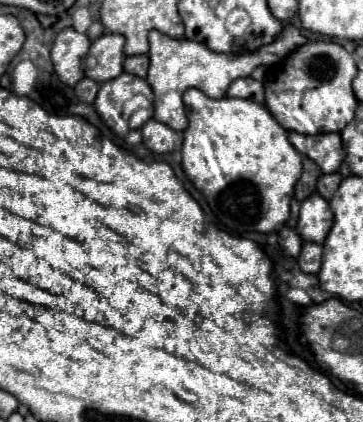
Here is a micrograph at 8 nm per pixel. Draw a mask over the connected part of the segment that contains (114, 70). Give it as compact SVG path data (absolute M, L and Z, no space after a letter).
M103 34L99 36L91 48L89 54L83 58L83 72L87 78L95 82L107 82L117 78L123 72L123 36L119 34Z

